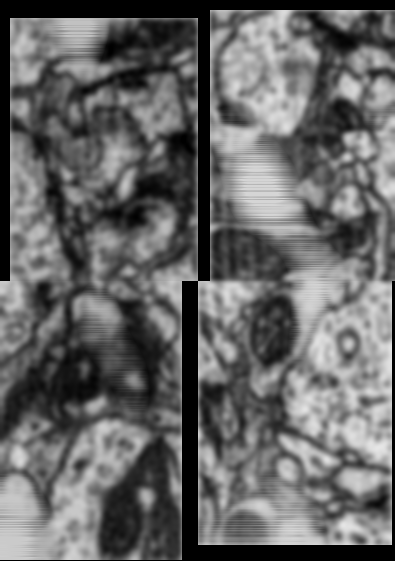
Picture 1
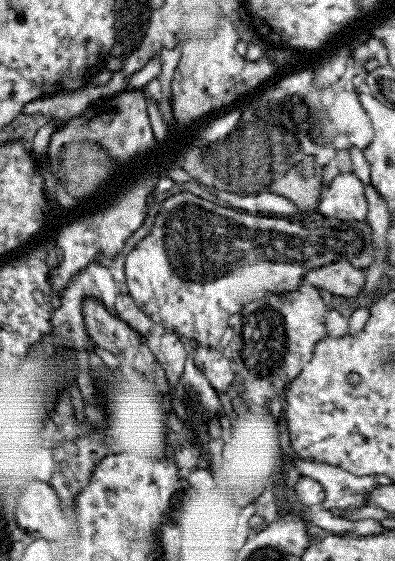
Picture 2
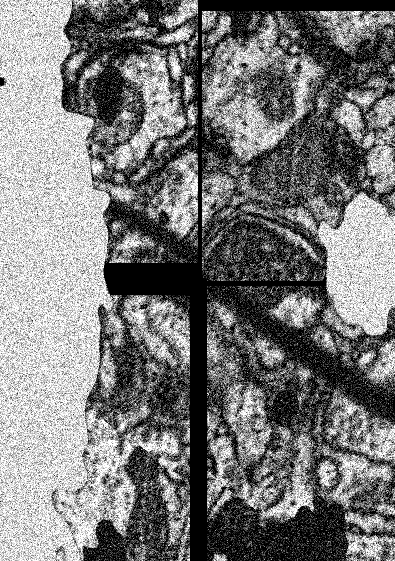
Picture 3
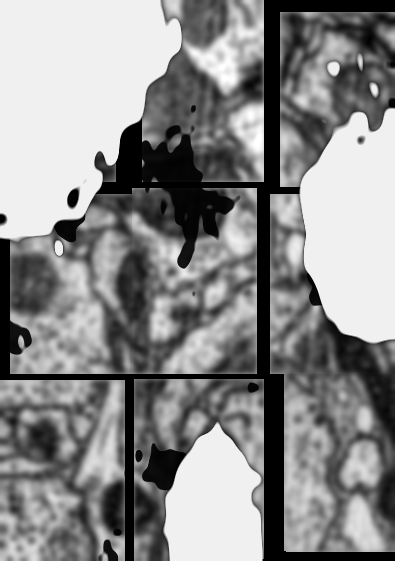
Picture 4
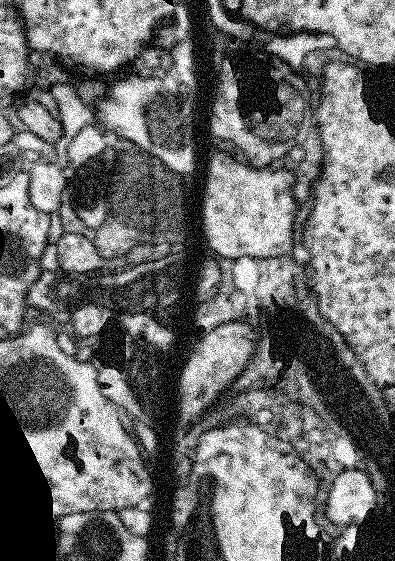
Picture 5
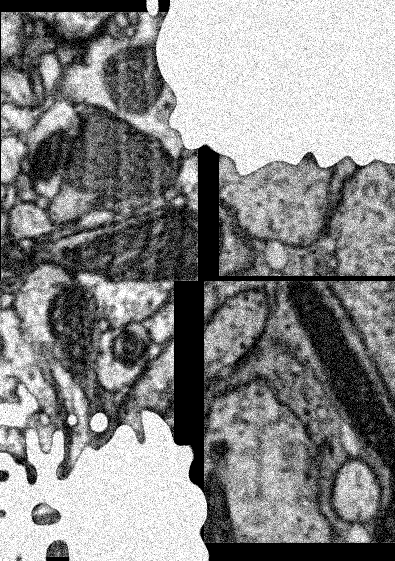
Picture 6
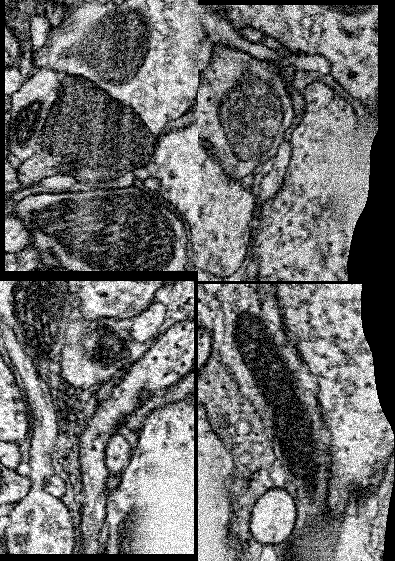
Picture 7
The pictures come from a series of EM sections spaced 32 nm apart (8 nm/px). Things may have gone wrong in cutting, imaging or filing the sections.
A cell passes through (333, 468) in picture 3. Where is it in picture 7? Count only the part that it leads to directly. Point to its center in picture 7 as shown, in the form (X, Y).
(9, 452)

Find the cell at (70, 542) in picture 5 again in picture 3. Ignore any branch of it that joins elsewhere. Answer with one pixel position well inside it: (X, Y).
(360, 484)

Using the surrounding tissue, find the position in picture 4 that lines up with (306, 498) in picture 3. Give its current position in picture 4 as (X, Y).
(97, 455)

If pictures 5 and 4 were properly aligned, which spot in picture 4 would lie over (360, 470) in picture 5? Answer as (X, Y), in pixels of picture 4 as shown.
(375, 439)

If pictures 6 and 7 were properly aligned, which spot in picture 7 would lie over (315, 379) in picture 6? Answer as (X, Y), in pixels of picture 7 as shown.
(255, 417)

